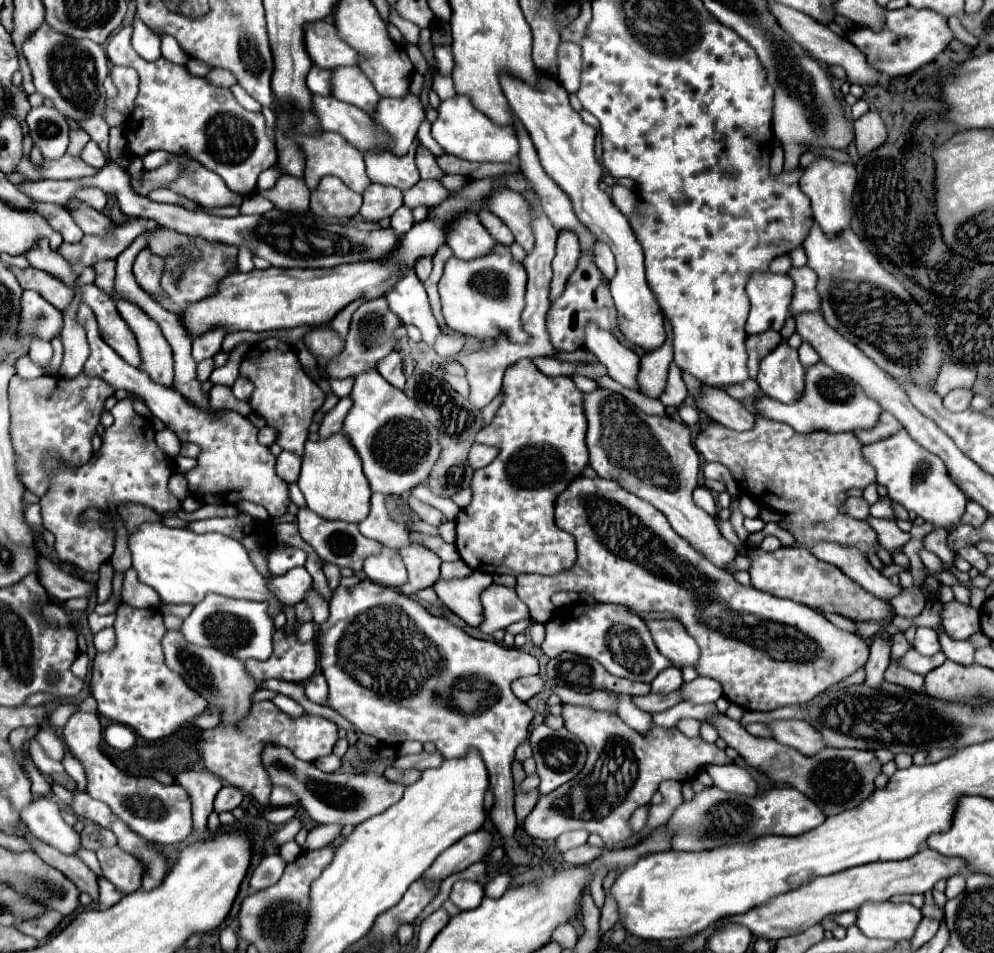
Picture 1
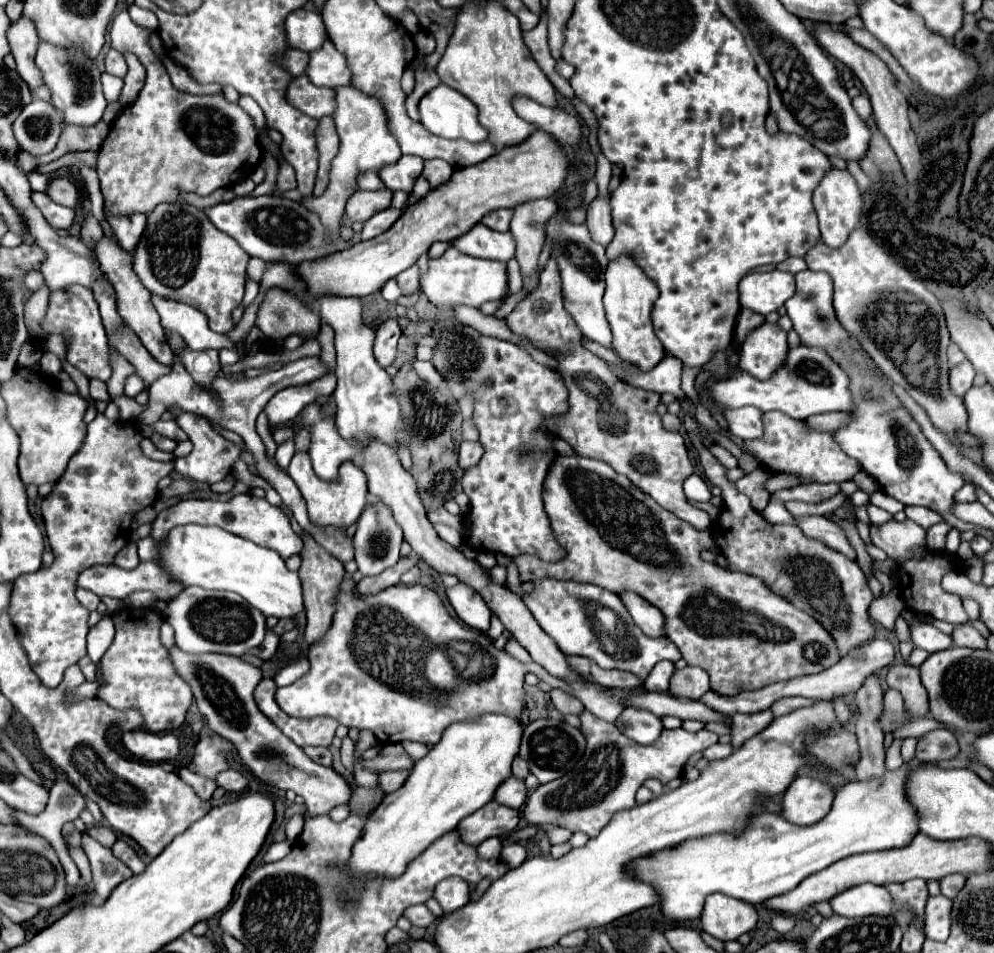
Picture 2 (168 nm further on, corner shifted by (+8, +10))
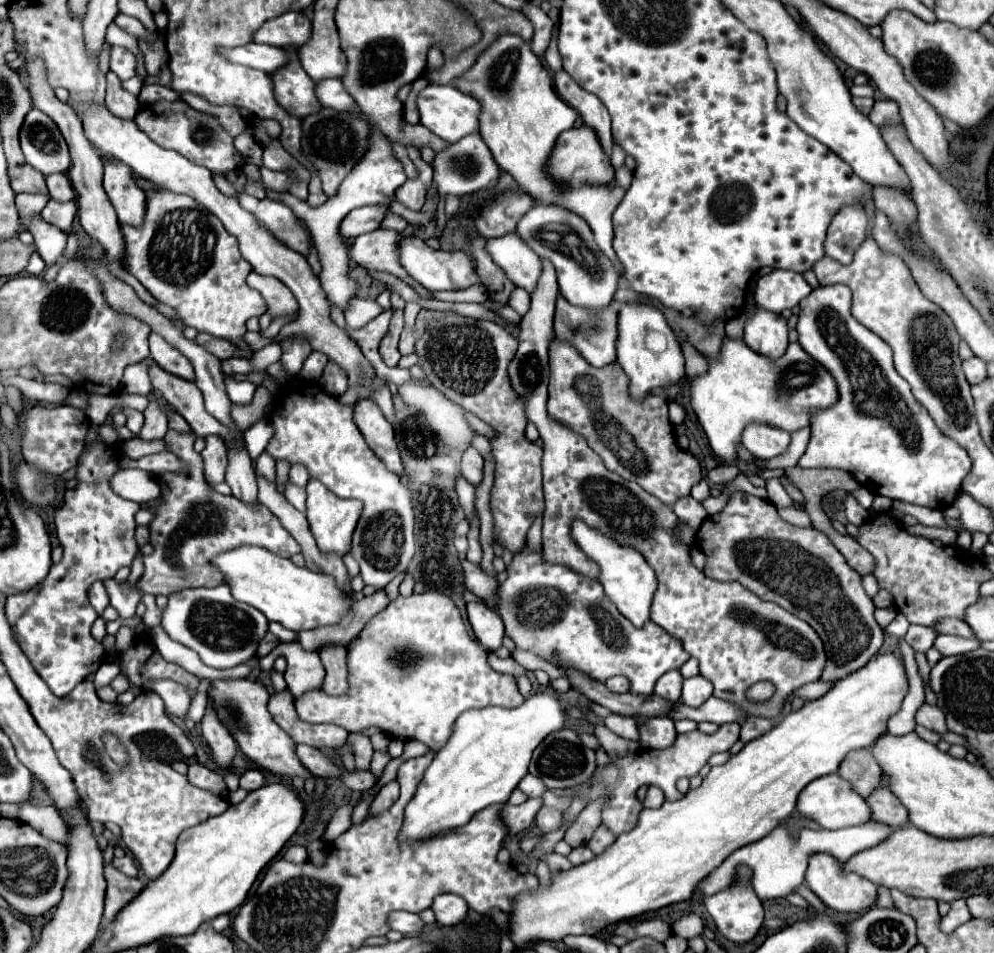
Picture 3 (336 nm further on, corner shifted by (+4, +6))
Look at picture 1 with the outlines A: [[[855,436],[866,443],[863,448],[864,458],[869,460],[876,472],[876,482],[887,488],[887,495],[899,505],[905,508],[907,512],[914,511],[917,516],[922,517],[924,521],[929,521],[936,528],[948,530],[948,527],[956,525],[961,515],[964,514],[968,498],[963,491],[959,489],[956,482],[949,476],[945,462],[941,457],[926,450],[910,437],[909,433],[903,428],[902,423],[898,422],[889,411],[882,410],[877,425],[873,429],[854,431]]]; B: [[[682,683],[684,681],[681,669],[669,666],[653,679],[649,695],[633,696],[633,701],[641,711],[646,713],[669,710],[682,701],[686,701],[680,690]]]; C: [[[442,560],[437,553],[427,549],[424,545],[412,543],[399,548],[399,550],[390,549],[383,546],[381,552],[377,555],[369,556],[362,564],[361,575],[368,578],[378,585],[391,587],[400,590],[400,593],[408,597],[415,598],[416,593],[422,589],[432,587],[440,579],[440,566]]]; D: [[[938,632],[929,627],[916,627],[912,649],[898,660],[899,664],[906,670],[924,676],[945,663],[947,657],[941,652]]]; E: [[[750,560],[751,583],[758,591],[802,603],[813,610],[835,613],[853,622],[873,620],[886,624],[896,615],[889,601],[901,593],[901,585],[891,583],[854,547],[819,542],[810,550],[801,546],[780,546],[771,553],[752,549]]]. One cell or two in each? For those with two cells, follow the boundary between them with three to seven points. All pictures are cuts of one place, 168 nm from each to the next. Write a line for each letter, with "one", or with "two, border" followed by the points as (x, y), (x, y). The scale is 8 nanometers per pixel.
A: two, border (904, 428), (886, 438), (866, 444)
B: two, border (679, 689), (676, 688), (666, 693), (651, 693)
C: two, border (398, 550), (397, 554), (405, 565), (407, 574), (400, 589)
D: two, border (912, 648), (925, 655), (940, 652)
E: two, border (809, 551), (820, 560), (836, 565), (870, 594), (888, 602)

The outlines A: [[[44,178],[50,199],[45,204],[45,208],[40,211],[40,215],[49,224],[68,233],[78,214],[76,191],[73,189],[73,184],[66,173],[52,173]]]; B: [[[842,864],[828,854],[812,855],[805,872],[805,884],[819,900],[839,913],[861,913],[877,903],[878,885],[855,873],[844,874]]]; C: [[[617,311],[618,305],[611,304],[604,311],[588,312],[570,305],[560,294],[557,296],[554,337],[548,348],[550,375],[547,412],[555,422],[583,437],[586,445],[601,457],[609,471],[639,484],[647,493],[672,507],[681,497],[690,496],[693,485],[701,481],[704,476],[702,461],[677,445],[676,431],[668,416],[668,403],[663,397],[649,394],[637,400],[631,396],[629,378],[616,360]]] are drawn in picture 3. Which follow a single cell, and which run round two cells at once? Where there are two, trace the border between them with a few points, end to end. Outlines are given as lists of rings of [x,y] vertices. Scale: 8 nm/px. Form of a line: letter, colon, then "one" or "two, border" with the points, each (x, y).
A: two, border (50, 198), (61, 202), (75, 200)
B: one
C: two, border (554, 334), (557, 333), (565, 339), (594, 366), (601, 366), (616, 360)

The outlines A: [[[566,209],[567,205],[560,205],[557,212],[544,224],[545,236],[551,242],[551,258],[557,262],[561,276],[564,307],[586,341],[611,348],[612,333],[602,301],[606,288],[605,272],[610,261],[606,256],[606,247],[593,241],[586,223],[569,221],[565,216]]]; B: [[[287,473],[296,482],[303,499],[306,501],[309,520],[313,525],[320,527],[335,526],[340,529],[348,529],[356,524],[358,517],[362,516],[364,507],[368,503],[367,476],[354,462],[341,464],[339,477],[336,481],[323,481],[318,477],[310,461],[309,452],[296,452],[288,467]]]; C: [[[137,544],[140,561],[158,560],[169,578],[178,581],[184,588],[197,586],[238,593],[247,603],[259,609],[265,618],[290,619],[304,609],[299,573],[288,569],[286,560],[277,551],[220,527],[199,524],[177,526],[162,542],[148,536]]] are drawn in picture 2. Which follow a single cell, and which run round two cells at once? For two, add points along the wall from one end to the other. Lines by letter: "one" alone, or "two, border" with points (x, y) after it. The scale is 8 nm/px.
A: one
B: one
C: one

